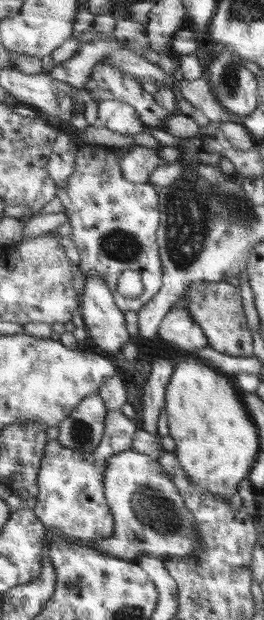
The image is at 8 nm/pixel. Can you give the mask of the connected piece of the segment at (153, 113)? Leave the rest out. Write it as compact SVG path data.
M98 62L82 88L92 92L100 101L117 100L131 105L142 123L148 127L164 128L168 116L171 115L156 103L154 96L143 90L141 80L128 78L124 72L112 68L110 64Z

